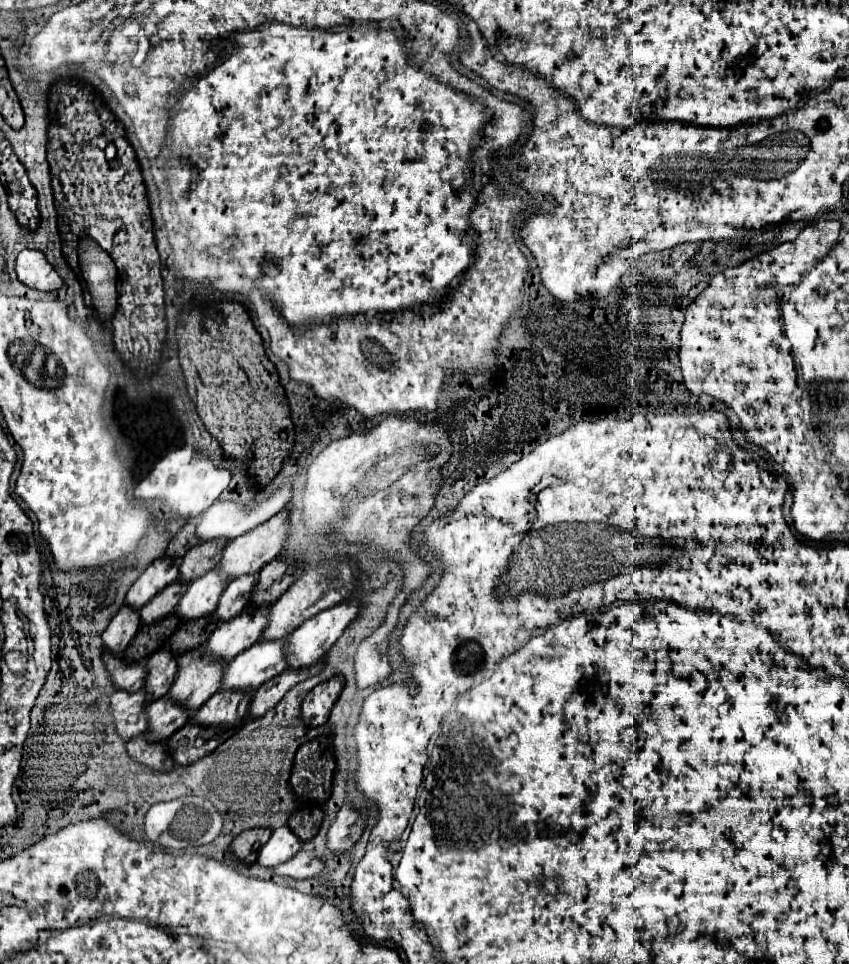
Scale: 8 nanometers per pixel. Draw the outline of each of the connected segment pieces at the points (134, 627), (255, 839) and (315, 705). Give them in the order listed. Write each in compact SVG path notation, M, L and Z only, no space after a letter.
M122 606L102 634L104 648L108 648L112 654L122 654L130 640L134 638L134 634L138 632L138 628L140 628L138 612L132 610L130 606Z
M254 828L254 830L244 830L242 834L238 834L232 844L230 844L230 852L244 864L254 864L256 856L258 856L258 848L270 838L270 830L264 828Z
M332 678L328 682L318 684L314 690L310 690L306 694L306 698L302 700L302 706L300 706L302 722L306 724L306 728L318 728L318 726L326 724L330 708L334 704L334 700L338 698L342 686L344 686L342 678Z

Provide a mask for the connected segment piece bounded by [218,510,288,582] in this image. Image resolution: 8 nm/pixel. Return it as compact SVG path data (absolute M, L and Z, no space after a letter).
M288 510L278 512L268 522L246 532L242 538L230 542L220 558L218 572L228 580L236 580L246 574L258 574L258 570L272 562L286 540Z

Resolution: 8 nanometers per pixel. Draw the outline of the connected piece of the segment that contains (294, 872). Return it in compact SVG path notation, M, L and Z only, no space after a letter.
M298 852L286 864L274 866L272 872L278 874L278 876L294 878L294 880L308 880L308 878L318 876L322 872L322 868L324 868L322 860L318 860L314 854L302 854L302 852Z

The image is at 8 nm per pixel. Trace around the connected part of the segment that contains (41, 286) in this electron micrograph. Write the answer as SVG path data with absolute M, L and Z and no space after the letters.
M22 250L16 258L16 274L22 284L42 292L54 292L62 286L62 278L40 250Z

